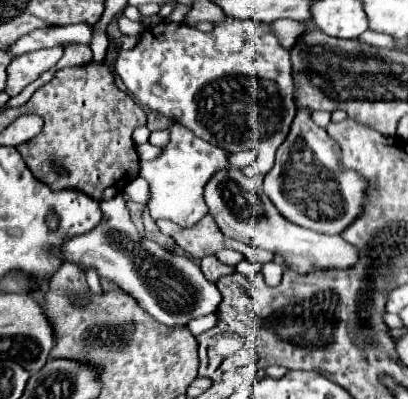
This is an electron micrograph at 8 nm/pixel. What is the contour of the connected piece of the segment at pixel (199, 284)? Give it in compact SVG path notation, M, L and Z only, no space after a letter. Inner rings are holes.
M121 195L101 201L103 219L89 233L67 239L57 255L63 263L79 265L83 271L95 269L99 279L111 281L121 291L135 297L135 301L145 309L155 321L169 327L183 327L191 319L215 313L221 303L221 293L215 283L207 281L201 267L187 255L169 251L155 241L139 235L131 221L127 203Z

